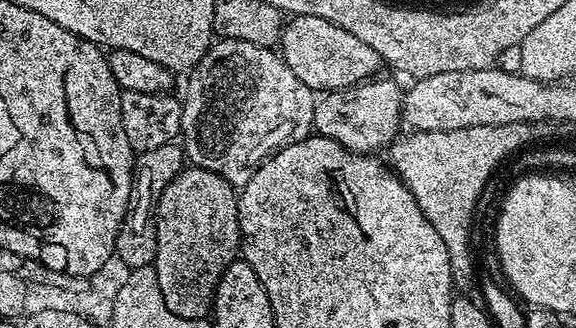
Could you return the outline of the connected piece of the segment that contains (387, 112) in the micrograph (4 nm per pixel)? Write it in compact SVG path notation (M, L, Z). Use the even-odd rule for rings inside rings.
M370 78L349 88L326 92L313 106L313 132L326 136L349 152L373 154L393 143L402 127L401 99L403 88L393 80Z

